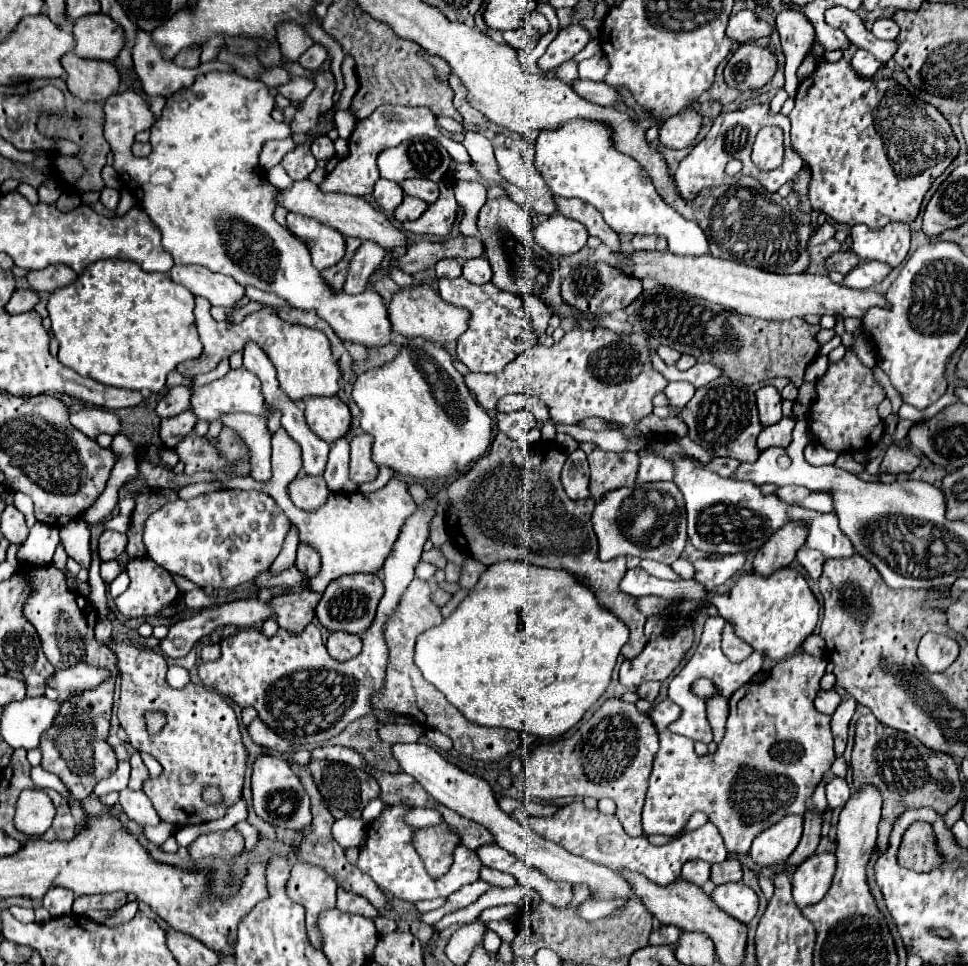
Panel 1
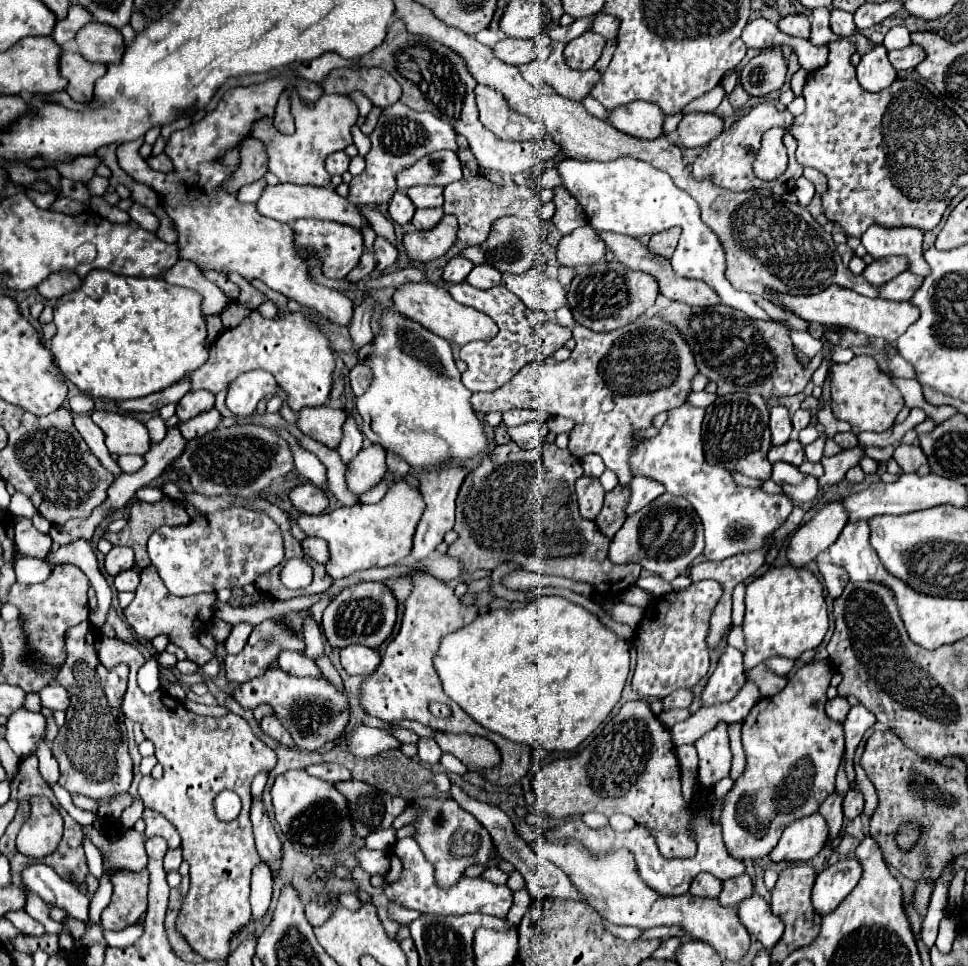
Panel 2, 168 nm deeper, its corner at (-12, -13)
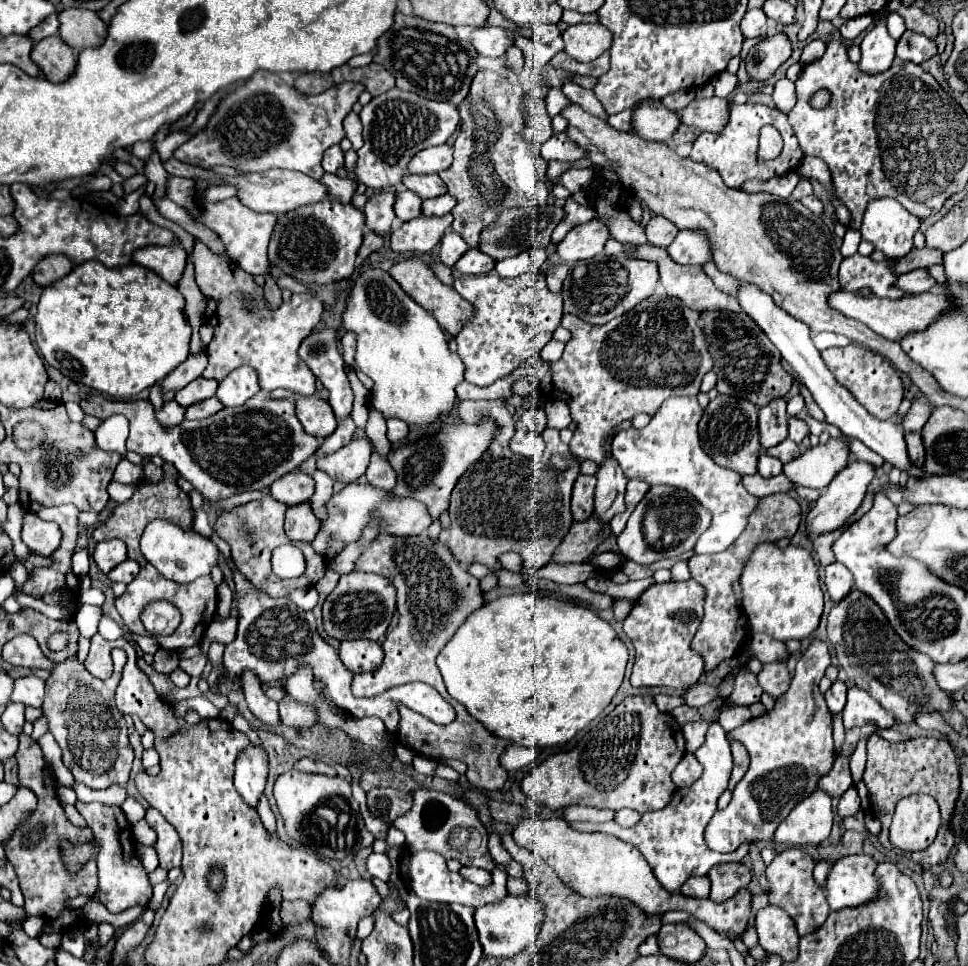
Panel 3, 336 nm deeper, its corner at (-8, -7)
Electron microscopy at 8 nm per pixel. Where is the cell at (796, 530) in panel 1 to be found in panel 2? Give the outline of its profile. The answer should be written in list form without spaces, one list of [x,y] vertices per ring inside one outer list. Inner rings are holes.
[[[830,501],[792,535],[786,549],[788,563],[792,567],[806,567],[818,557],[820,551],[828,549],[838,539],[846,521],[848,515],[842,505],[838,501]]]

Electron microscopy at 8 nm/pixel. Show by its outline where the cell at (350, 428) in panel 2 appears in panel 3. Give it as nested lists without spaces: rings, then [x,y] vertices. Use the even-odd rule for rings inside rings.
[[[322,327],[322,329],[314,329],[300,345],[298,349],[298,355],[302,357],[304,363],[308,363],[310,371],[322,381],[322,385],[330,391],[330,405],[336,413],[338,419],[344,419],[350,415],[352,411],[352,389],[350,389],[350,381],[346,377],[346,369],[344,369],[344,359],[342,359],[342,353],[338,349],[338,331],[332,329],[332,327]]]

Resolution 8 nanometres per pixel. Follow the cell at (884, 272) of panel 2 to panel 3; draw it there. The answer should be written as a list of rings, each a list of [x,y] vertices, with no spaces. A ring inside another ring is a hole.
[[[912,249],[906,257],[896,259],[898,265],[894,267],[898,275],[912,271],[912,269],[920,269],[920,267],[930,267],[930,265],[940,265],[942,263],[942,251],[934,251],[934,249]]]

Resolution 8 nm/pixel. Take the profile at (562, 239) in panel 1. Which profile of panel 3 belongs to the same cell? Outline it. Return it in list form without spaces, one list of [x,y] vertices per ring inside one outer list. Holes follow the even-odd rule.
[[[588,221],[582,225],[576,225],[564,241],[556,247],[556,253],[570,263],[582,261],[582,259],[592,259],[598,253],[604,251],[606,241],[610,239],[610,233],[602,221]]]

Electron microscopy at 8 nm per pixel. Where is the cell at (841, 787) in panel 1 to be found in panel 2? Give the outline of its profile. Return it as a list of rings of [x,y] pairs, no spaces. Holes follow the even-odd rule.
[[[850,789],[850,791],[844,795],[842,807],[844,807],[844,819],[854,819],[854,817],[858,817],[858,815],[862,813],[862,809],[864,809],[864,797],[862,797],[858,791],[852,791],[852,789]]]

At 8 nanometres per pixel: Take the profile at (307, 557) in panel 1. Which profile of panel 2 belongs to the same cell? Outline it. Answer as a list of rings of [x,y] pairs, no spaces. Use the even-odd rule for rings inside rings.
[[[306,537],[302,541],[302,549],[304,549],[304,555],[320,565],[326,565],[328,563],[328,545],[324,539],[318,539],[318,537]]]

